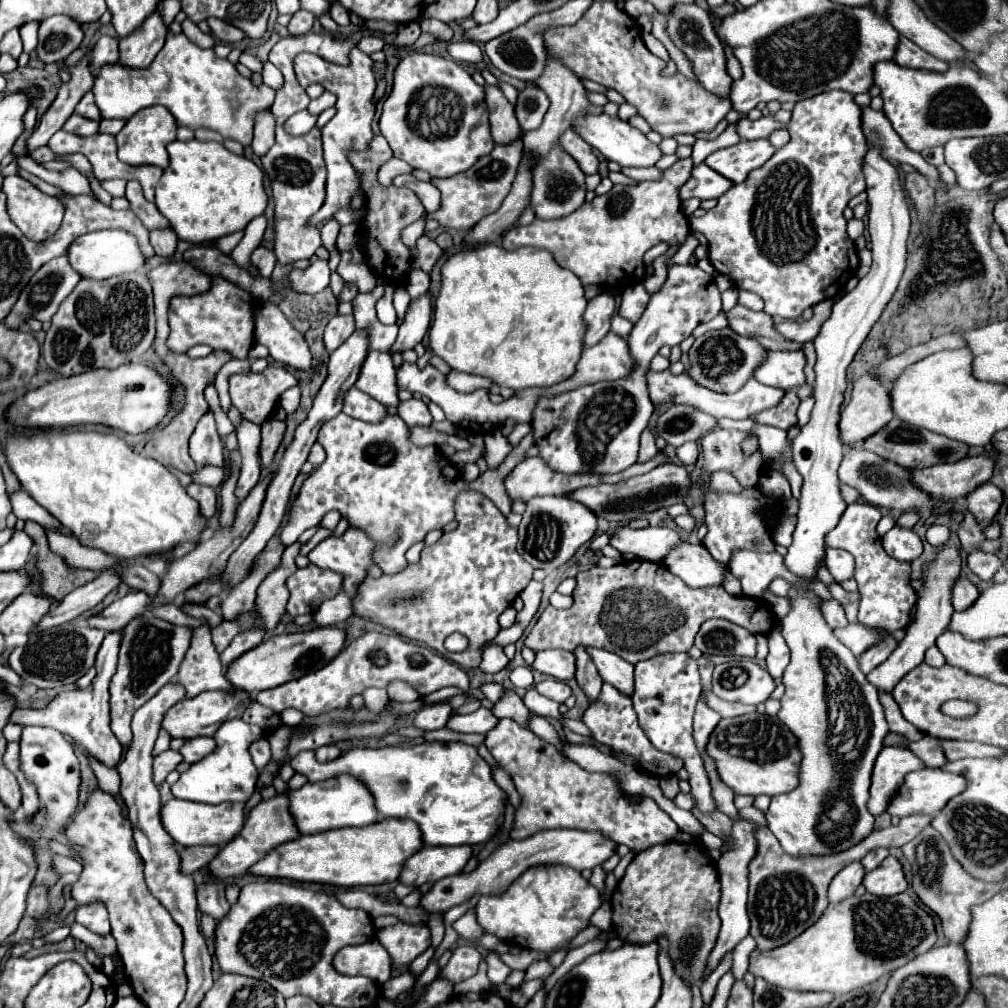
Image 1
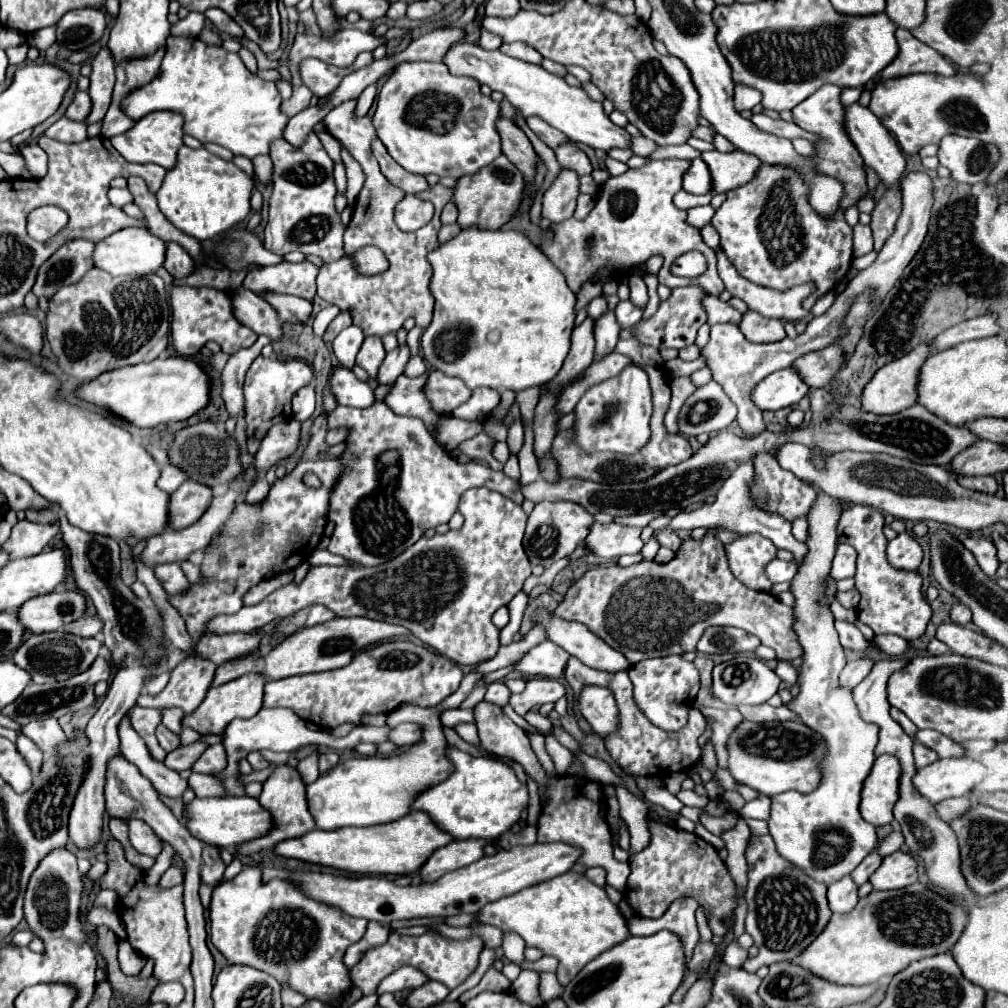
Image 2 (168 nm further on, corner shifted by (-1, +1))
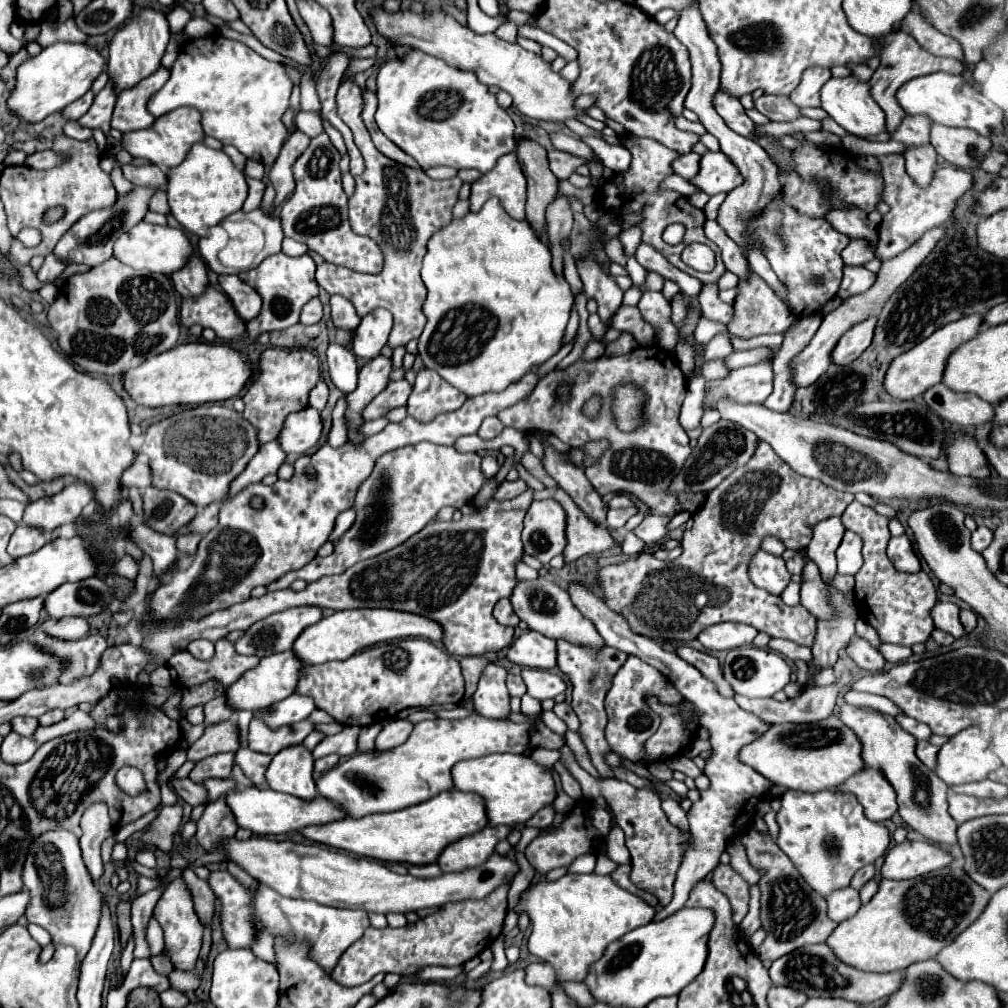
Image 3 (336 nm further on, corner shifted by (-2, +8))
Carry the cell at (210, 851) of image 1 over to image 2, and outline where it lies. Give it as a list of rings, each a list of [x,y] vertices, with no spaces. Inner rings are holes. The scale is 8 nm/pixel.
[[[170,866],[170,868],[162,874],[158,886],[160,886],[160,888],[172,888],[172,886],[182,884],[182,880],[184,880],[182,868],[180,868],[180,866]]]

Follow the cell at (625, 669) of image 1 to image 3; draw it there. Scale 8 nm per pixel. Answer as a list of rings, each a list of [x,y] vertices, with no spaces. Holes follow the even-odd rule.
[[[539,577],[533,583],[517,583],[517,587],[513,589],[513,595],[511,595],[511,603],[513,603],[517,617],[521,621],[525,621],[529,625],[529,629],[543,633],[545,637],[565,639],[573,645],[589,647],[589,649],[597,649],[597,651],[605,647],[603,637],[593,627],[593,621],[589,621],[585,615],[581,615],[577,611],[577,607],[573,605],[569,593],[565,589],[561,589],[559,585],[555,585],[553,581]]]

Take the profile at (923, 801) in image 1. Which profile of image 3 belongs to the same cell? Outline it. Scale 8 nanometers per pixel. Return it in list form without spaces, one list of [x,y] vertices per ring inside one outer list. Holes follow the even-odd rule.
[[[965,729],[941,747],[933,771],[949,787],[981,781],[997,769],[997,759],[987,747],[989,743],[983,739],[981,729]]]

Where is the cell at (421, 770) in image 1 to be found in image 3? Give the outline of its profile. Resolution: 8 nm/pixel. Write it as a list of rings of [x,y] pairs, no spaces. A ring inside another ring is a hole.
[[[499,753],[499,755],[485,755],[477,759],[459,761],[453,767],[453,789],[463,793],[475,793],[483,799],[487,821],[491,827],[495,825],[511,825],[511,823],[525,823],[529,821],[541,807],[553,803],[555,799],[555,783],[551,773],[537,765],[529,755],[513,755],[513,753]]]

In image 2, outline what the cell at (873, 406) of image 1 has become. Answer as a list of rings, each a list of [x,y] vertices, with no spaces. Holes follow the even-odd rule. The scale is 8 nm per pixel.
[[[926,342],[926,344],[916,346],[908,356],[902,356],[900,360],[894,360],[892,364],[886,364],[884,368],[880,368],[874,374],[874,378],[870,380],[870,384],[864,388],[862,408],[872,414],[896,414],[896,412],[902,412],[904,408],[916,404],[918,402],[918,396],[916,396],[918,374],[930,354],[932,354],[932,342]]]

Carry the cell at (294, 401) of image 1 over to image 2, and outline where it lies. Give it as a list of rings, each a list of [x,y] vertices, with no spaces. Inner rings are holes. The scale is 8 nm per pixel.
[[[308,384],[296,392],[296,396],[292,400],[292,410],[294,410],[294,418],[300,422],[308,420],[314,414],[314,410],[316,410],[314,384]]]

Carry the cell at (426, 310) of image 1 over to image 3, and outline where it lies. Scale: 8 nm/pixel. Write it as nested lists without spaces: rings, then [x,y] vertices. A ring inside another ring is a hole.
[[[375,357],[369,363],[365,363],[359,371],[359,385],[353,393],[347,395],[347,427],[349,427],[349,441],[363,441],[361,435],[357,435],[357,427],[363,423],[361,421],[361,409],[375,397],[379,395],[387,383],[389,383],[389,375],[393,371],[393,361],[391,357]]]

